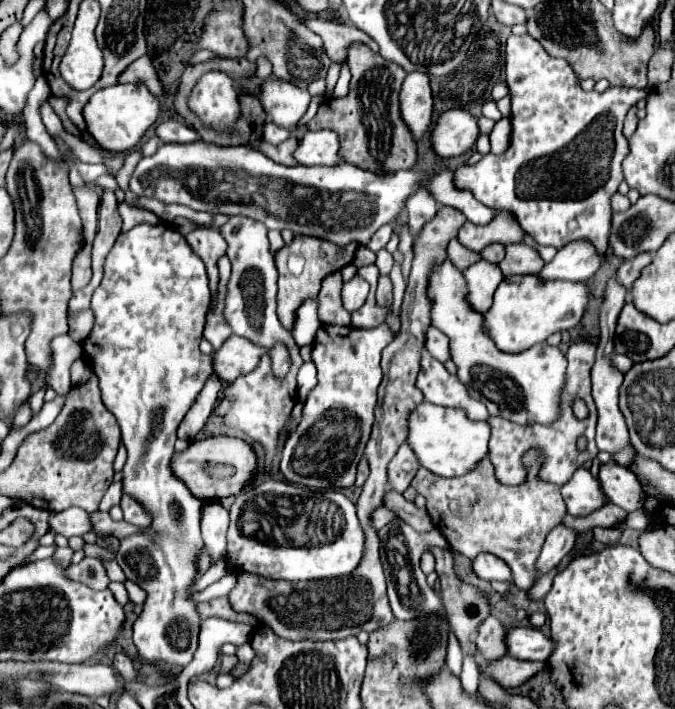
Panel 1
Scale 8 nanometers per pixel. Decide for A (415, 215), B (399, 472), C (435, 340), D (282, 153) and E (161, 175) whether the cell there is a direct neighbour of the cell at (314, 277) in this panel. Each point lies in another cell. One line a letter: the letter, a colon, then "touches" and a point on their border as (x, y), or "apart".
A: apart
B: apart
C: apart
D: apart
E: touches (327, 240)

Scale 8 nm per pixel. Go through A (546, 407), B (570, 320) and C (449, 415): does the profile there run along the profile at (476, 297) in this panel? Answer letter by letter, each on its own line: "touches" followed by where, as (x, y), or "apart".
A: touches (466, 293)
B: touches (493, 296)
C: apart

